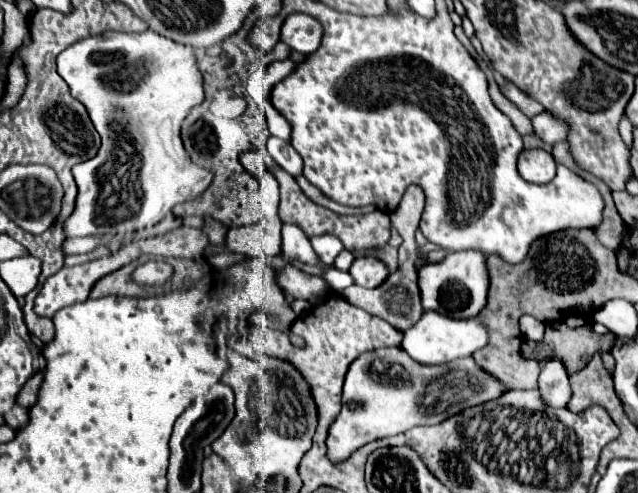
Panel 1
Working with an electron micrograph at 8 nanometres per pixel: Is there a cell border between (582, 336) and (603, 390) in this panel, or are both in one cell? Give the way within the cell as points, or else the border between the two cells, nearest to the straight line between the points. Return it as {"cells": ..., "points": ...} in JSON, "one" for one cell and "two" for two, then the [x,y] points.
{"cells":"two","points":[[570,374],[576,373],[577,371],[581,371],[581,369],[584,369],[589,364],[589,361],[591,361],[595,353],[611,352]]}

